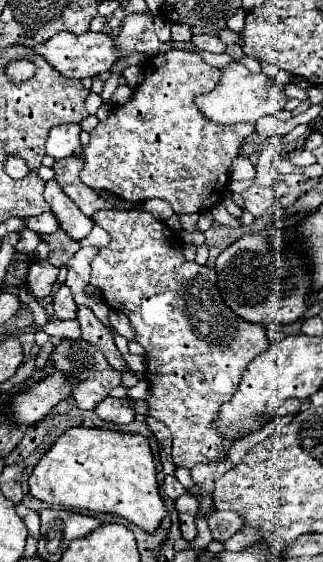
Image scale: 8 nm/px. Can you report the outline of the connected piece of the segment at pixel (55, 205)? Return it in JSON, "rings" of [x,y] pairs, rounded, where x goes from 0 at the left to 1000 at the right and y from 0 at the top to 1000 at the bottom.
{"rings":[[[161,319],[142,326],[142,336],[136,336],[136,354],[155,361],[161,368],[161,379],[173,379],[180,393],[186,393],[186,404],[235,429],[260,425],[279,411],[285,411],[285,393],[279,386],[266,386],[241,368],[235,361],[192,340],[192,333]]]}

